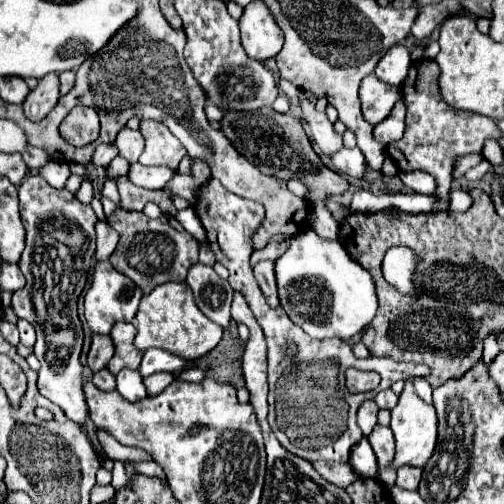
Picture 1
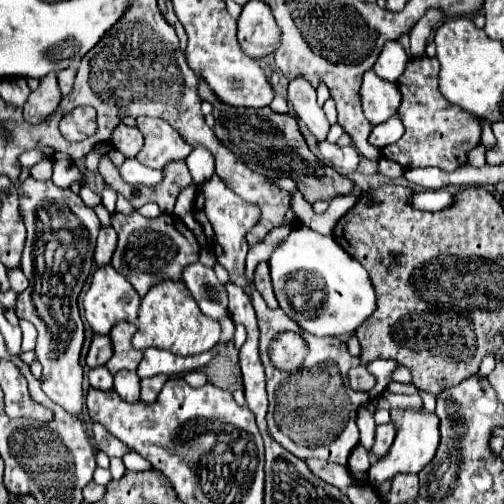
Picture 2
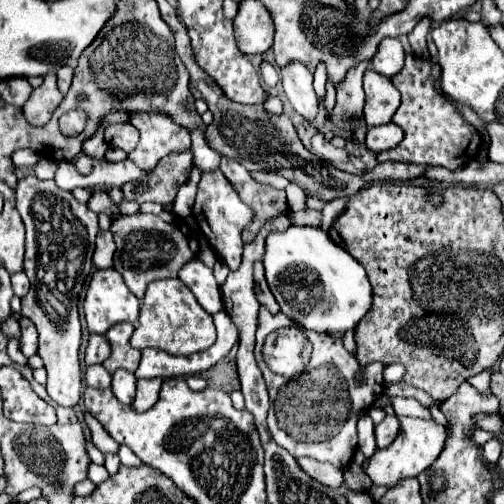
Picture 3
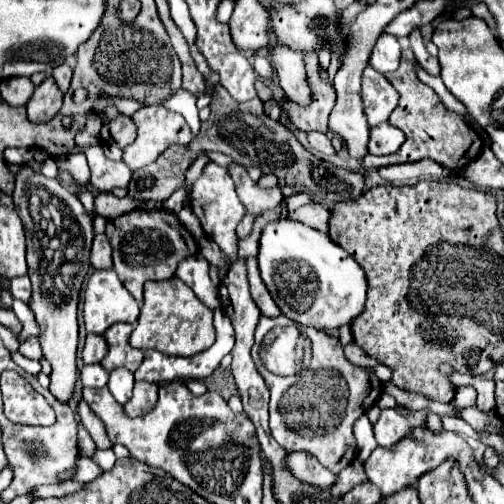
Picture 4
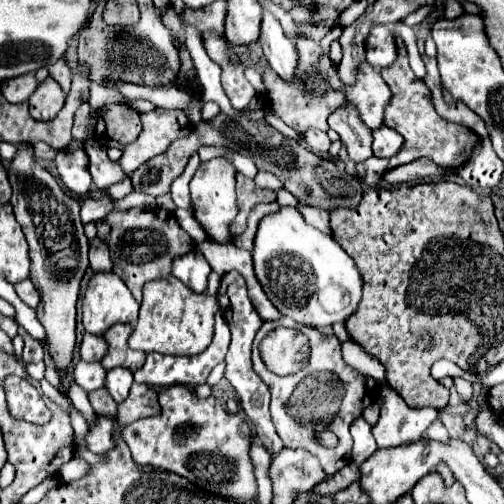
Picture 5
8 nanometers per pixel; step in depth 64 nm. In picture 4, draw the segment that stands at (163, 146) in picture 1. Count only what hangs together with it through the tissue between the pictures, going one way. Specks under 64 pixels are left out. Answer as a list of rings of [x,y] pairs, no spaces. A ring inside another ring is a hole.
[[[162,106],[140,108],[134,116],[138,138],[124,150],[124,162],[132,170],[140,170],[152,164],[166,148],[174,144],[188,144],[192,140],[186,120]]]

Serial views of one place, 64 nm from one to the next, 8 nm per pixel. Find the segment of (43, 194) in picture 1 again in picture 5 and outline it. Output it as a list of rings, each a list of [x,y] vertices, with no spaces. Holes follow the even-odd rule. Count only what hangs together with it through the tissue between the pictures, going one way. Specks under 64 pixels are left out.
[[[18,144],[18,154],[8,168],[14,188],[10,204],[14,206],[16,220],[20,222],[28,240],[30,254],[30,280],[40,292],[36,314],[46,330],[44,346],[56,368],[66,374],[72,364],[76,346],[76,302],[82,276],[88,268],[88,238],[80,220],[80,202],[64,192],[60,182],[34,162],[34,150],[28,144]]]

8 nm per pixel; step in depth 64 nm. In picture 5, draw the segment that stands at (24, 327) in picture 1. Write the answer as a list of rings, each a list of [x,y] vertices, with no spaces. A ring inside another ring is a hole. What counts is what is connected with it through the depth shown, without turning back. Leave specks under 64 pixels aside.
[[[26,334],[26,336],[24,336],[24,352],[22,352],[22,360],[26,360],[26,362],[44,360],[42,342],[40,342],[40,340],[34,340],[34,338],[30,338],[30,336]]]

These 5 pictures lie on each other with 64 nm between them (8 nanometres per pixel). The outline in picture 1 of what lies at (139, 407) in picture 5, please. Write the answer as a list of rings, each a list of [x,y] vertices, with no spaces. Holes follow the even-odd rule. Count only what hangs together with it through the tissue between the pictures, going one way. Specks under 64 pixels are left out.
[[[160,372],[160,374],[152,374],[152,376],[144,378],[146,388],[148,388],[148,396],[160,394],[172,380],[174,380],[174,374],[170,374],[170,372]]]

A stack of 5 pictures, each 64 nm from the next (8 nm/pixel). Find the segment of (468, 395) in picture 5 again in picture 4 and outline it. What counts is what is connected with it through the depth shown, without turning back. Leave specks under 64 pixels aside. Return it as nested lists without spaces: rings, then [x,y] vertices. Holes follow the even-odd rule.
[[[470,386],[458,388],[452,404],[454,404],[454,408],[456,408],[458,412],[464,410],[464,408],[468,408],[468,406],[476,406],[476,390],[470,388]]]

